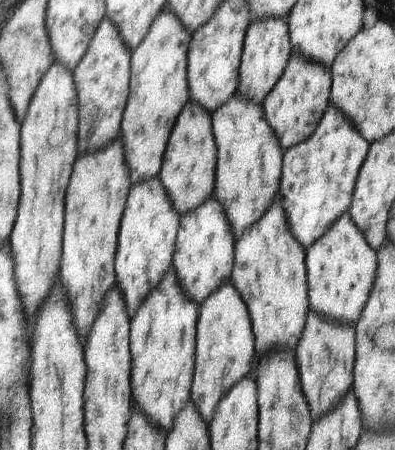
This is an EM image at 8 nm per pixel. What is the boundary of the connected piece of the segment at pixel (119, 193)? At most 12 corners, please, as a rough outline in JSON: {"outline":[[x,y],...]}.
{"outline":[[121,137],[75,163],[59,281],[86,345],[117,285]]}

